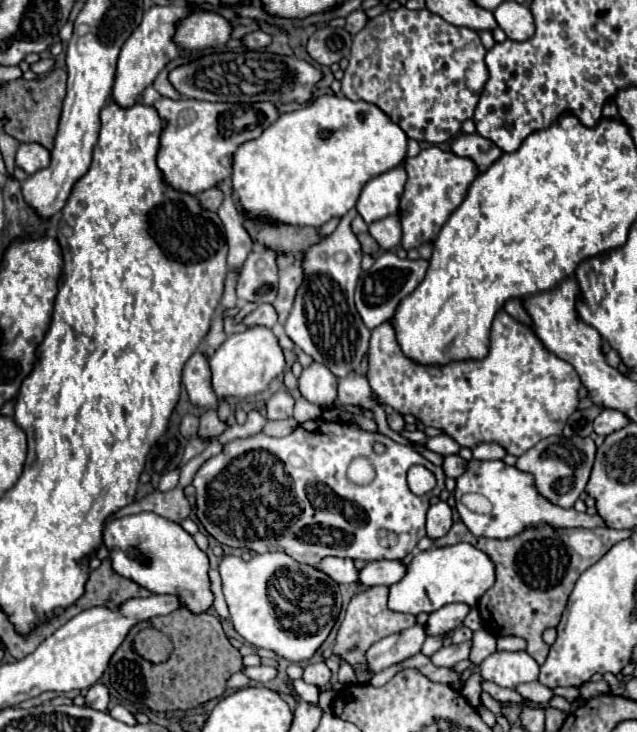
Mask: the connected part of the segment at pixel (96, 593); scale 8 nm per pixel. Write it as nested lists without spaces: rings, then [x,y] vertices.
[[[106,559],[106,561],[102,561],[102,565],[98,569],[94,569],[90,573],[80,601],[74,603],[72,607],[68,607],[64,613],[80,613],[82,609],[88,609],[88,607],[116,609],[118,605],[122,605],[124,601],[128,601],[132,597],[150,597],[150,595],[152,593],[148,589],[114,573]]]

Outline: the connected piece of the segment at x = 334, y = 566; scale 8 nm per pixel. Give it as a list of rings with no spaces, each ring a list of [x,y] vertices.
[[[324,557],[320,559],[316,569],[326,573],[336,583],[354,583],[358,573],[352,559],[340,559],[340,557]]]

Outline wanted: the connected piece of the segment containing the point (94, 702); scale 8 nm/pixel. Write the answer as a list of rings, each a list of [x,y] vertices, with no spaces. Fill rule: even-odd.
[[[96,683],[86,693],[86,705],[98,711],[108,711],[108,687],[104,683]]]

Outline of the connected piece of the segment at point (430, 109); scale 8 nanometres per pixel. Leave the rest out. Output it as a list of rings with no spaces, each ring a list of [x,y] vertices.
[[[400,7],[396,11],[384,11],[370,19],[354,37],[350,63],[342,77],[342,93],[352,101],[368,101],[384,109],[384,113],[388,113],[388,117],[408,133],[408,137],[438,145],[454,139],[462,129],[462,123],[472,119],[480,91],[488,81],[484,55],[486,49],[476,31],[456,27],[428,9],[410,11]]]

